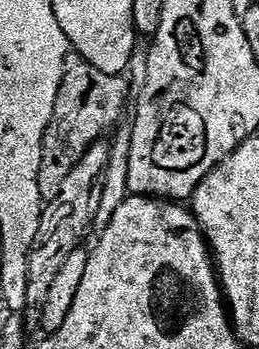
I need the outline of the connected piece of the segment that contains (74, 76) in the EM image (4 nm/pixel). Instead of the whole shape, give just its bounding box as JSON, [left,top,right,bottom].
[38,53,129,203]

